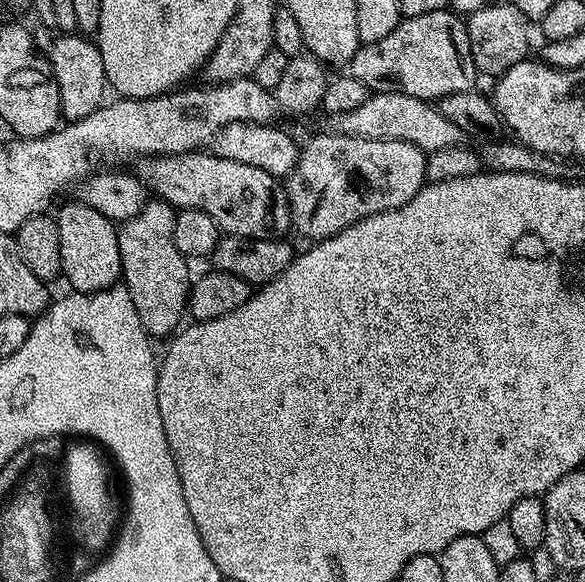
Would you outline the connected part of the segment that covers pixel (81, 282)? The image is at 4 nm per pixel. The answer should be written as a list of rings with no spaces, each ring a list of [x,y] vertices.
[[[79,202],[64,204],[54,219],[58,226],[58,238],[62,242],[63,279],[68,279],[72,292],[101,292],[113,287],[121,279],[120,251],[118,250],[117,225],[107,220],[94,206]]]

